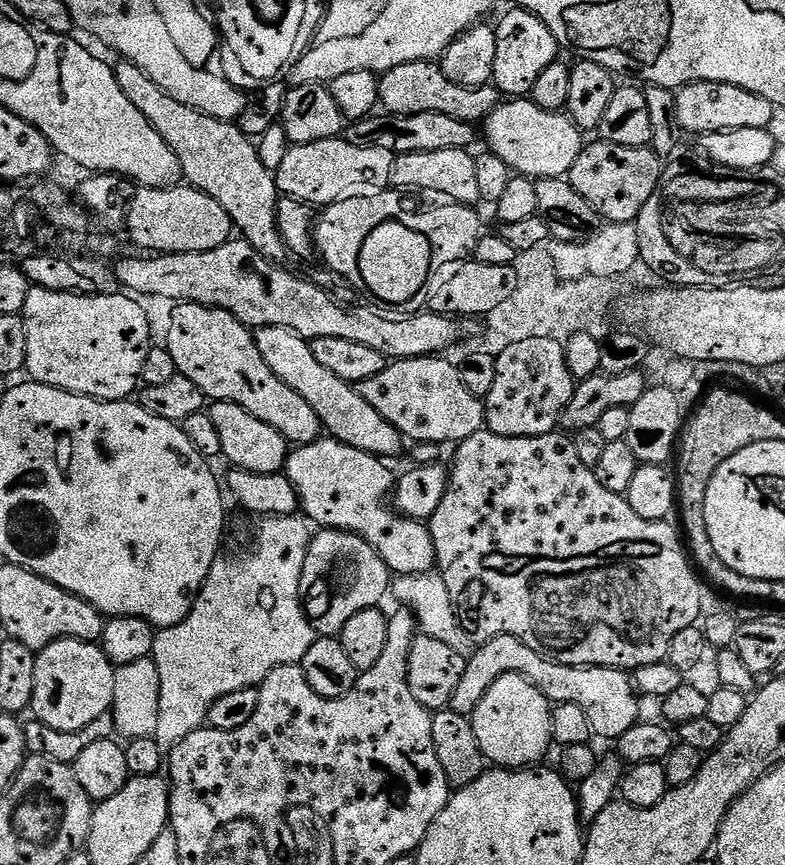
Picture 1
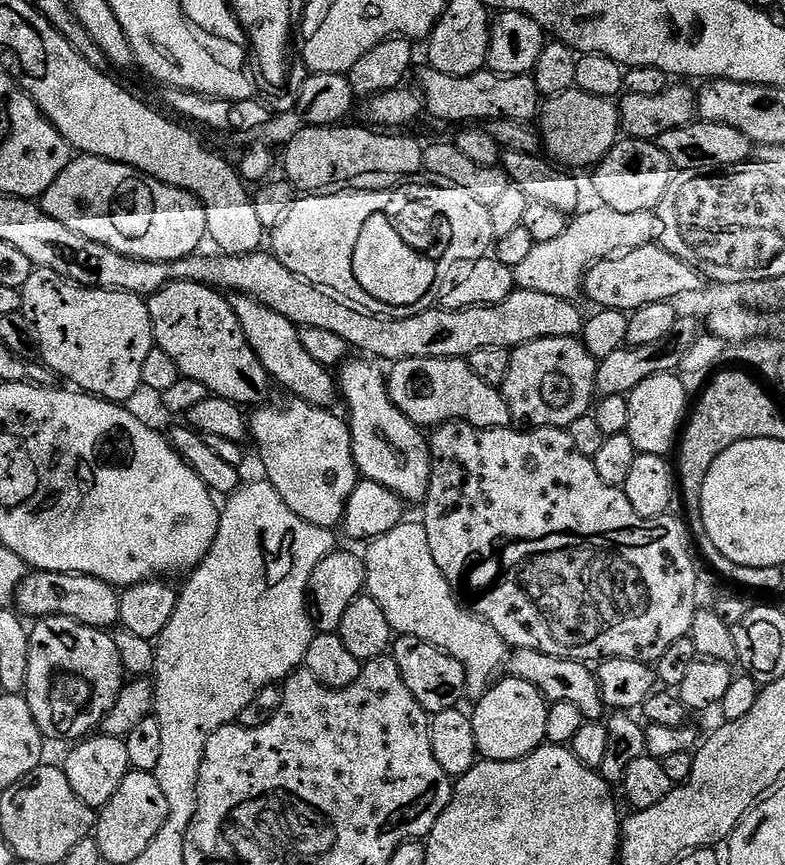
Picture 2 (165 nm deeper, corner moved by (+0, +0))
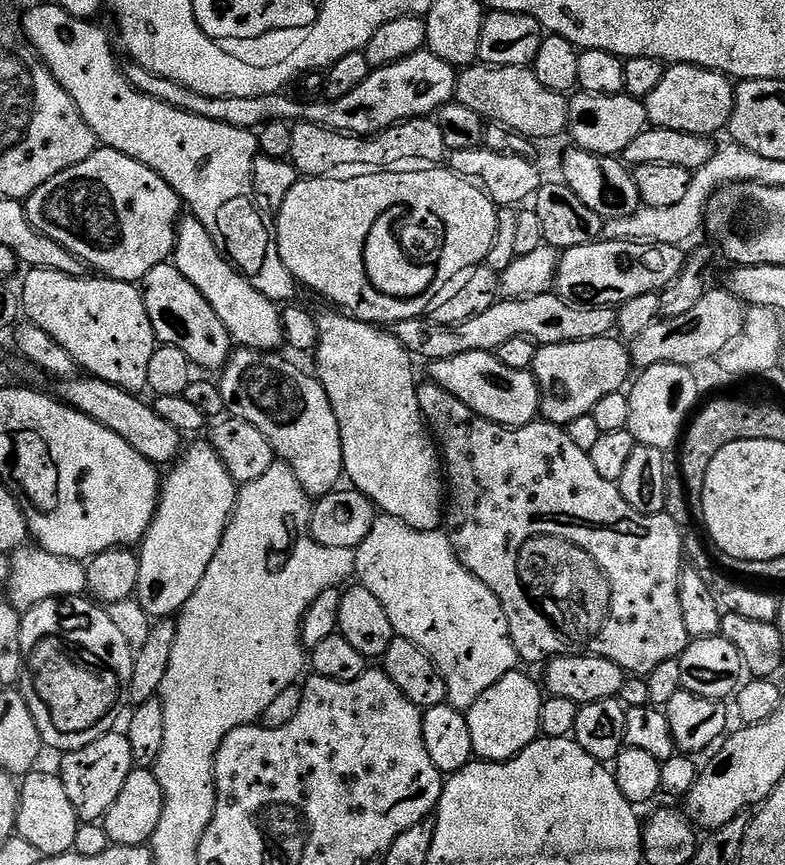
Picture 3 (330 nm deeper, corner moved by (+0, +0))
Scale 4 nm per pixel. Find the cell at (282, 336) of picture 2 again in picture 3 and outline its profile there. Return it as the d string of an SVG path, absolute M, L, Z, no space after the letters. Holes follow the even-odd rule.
M185 215L176 229L174 263L176 269L199 290L202 298L210 302L214 314L222 318L226 330L239 347L276 352L284 344L281 305L266 298L266 294L258 294L258 290L250 286L248 279L216 249L214 238L210 238L206 226L202 226L194 215Z

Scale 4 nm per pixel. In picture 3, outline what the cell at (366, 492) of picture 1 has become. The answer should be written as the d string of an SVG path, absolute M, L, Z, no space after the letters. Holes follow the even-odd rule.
M237 347L229 355L228 363L224 365L219 376L220 393L227 415L250 422L250 426L258 426L258 430L266 434L270 446L276 452L277 461L288 464L290 470L294 470L298 482L302 482L309 497L319 498L328 492L337 491L341 483L339 480L344 476L342 434L338 426L338 418L334 414L334 406L330 406L330 398L326 398L326 390L311 371L303 372L298 365L283 360L276 352Z

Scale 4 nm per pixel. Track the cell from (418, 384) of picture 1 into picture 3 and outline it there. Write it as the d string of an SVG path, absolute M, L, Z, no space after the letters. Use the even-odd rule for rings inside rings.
M467 352L458 354L454 358L442 358L431 361L427 365L431 379L442 390L450 390L454 398L466 402L470 410L474 410L483 420L491 424L500 424L503 428L521 428L533 423L540 416L540 391L538 382L533 378L531 371L510 370L510 366L502 366L502 362L491 352Z

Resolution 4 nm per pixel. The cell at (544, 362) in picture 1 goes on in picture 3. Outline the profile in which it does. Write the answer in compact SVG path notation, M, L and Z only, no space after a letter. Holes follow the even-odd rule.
M609 334L602 338L590 338L586 342L537 347L530 371L538 382L540 416L547 423L567 426L574 422L574 418L592 415L594 406L598 406L599 400L606 398L606 394L621 391L629 383L634 365L625 341Z

